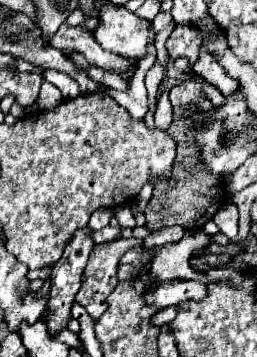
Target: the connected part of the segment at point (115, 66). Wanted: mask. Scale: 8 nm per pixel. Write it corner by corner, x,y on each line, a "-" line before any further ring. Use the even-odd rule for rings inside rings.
63,23
59,27
59,31
49,39
49,43
59,51
67,51
67,49
81,51
81,55
85,55
85,59
89,59
89,63
97,63
97,67
105,67
111,71
125,69
125,59
105,51
93,39
93,33
87,31
85,27
71,27
71,25

